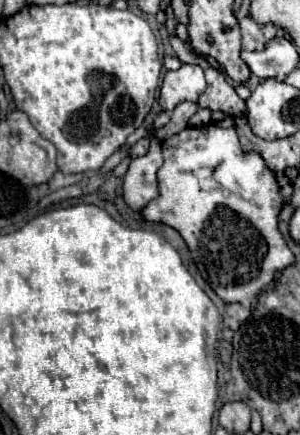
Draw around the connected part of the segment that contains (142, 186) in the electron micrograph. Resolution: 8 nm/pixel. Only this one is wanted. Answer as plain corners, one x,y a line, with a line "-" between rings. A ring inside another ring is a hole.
155,127
149,129
147,139
149,151
131,161
123,179
123,199
135,211
143,209
149,201
153,201
159,195
157,169
163,165
163,155
161,141
155,137

